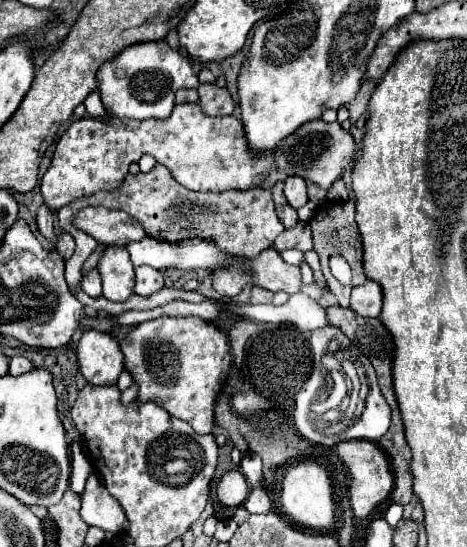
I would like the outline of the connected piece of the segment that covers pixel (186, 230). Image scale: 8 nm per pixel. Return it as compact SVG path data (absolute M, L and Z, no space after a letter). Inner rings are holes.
M156 164L150 172L126 174L126 180L114 192L96 192L84 200L74 200L58 210L60 230L70 232L76 238L76 252L66 262L66 282L70 290L76 290L82 280L82 264L94 252L98 243L86 232L80 232L72 226L72 216L86 206L106 206L128 212L134 220L138 220L150 238L178 244L182 240L212 240L222 252L240 254L246 258L258 256L264 248L270 248L276 236L284 230L284 224L278 220L272 194L264 188L250 190L224 190L224 192L190 192L182 188L168 168Z

